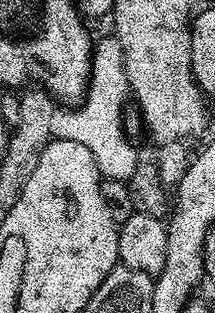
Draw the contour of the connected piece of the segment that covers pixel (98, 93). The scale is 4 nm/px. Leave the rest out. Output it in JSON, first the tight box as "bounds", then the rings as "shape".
{"bounds":[52,35,140,182],"shape":[[[113,35],[97,38],[86,95],[77,107],[55,108],[52,115],[52,138],[81,143],[83,147],[88,147],[88,151],[92,151],[92,159],[96,159],[96,167],[103,178],[111,177],[117,181],[129,182],[132,171],[136,171],[138,166],[140,154],[130,142],[133,140],[128,136],[124,124],[126,97],[128,101],[124,51],[118,38]]]}

